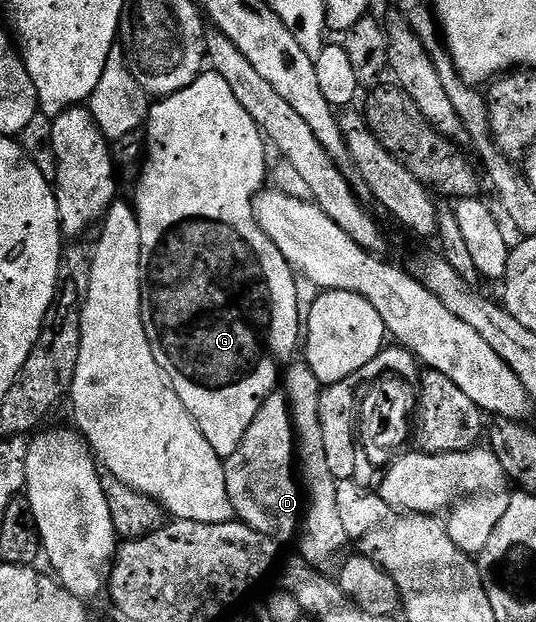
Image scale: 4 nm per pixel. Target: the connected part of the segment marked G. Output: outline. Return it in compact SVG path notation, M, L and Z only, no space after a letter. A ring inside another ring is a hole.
M214 71L200 73L193 86L193 93L199 96L200 105L175 105L175 97L156 100L150 106L145 122L147 135L147 161L143 171L137 178L139 186L135 189L133 204L135 214L141 227L141 267L143 268L143 286L141 287L141 319L145 323L145 335L149 339L149 347L153 347L153 355L161 367L161 371L177 391L177 399L185 403L185 411L193 415L201 435L209 439L209 447L217 451L217 455L226 459L237 451L245 431L249 431L249 423L263 406L263 401L276 389L285 366L292 360L295 348L301 345L301 318L299 316L299 300L297 299L297 274L290 263L277 251L273 239L265 235L255 218L255 198L264 192L269 181L269 161L267 165L268 142L257 122L250 117L245 108L241 107L237 98L230 90L225 79Z

